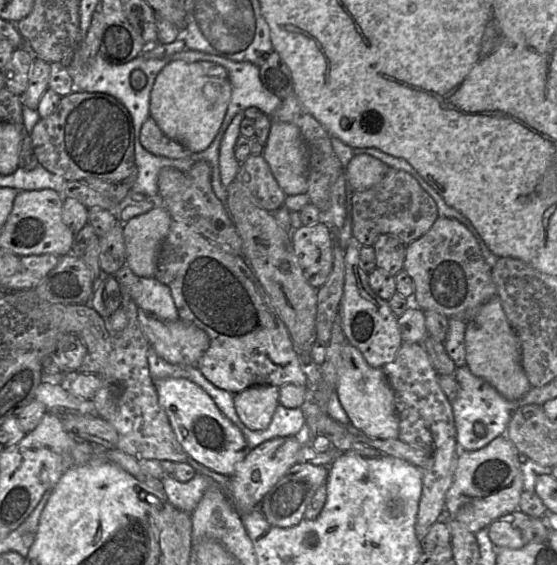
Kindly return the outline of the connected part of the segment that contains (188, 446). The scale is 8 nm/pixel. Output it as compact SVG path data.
M180 378L156 379L158 401L168 416L177 440L185 452L212 471L232 476L237 463L250 449L240 429L217 407L213 399L196 383Z

